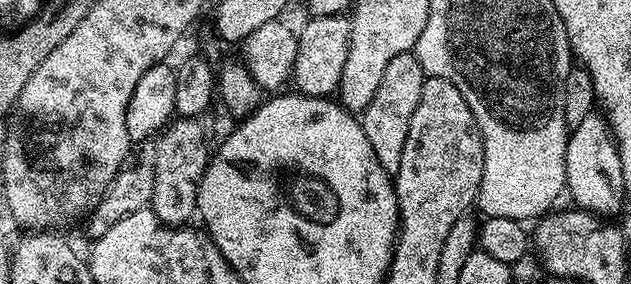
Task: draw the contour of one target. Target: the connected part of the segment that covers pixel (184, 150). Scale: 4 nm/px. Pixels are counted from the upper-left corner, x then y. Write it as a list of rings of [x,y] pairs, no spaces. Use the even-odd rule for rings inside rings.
[[[181,116],[173,119],[155,141],[156,153],[150,157],[152,166],[152,203],[151,210],[163,224],[169,226],[184,226],[189,223],[191,216],[197,215],[196,195],[200,189],[200,180],[204,169],[208,167],[210,147],[208,148],[208,124],[200,116]]]

